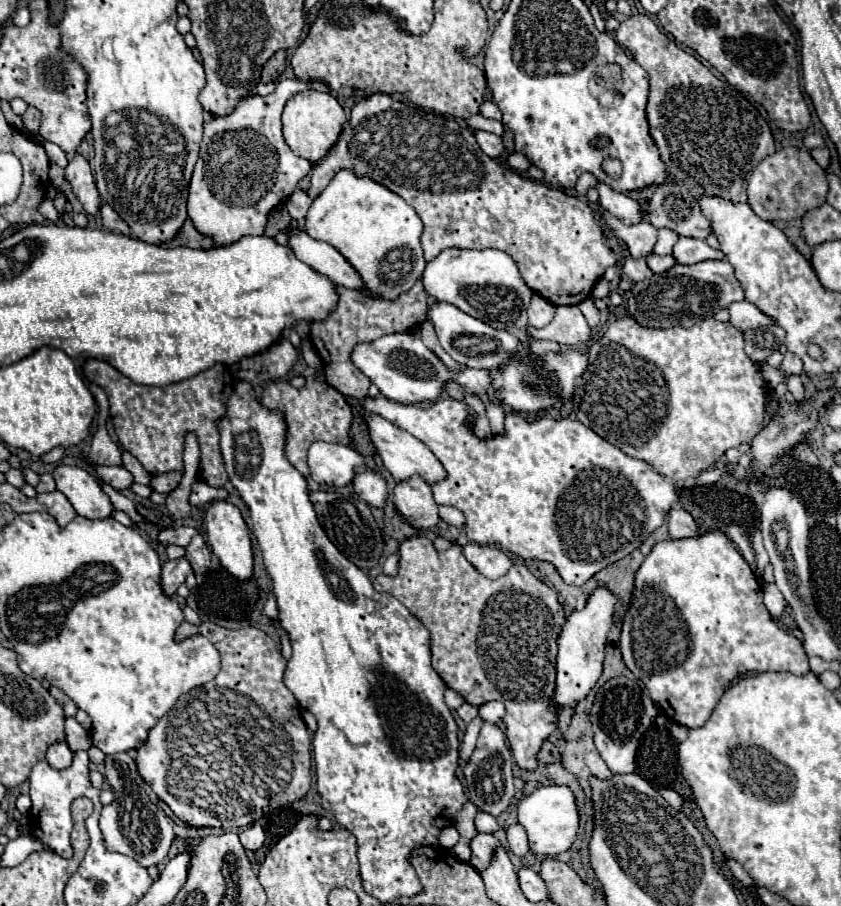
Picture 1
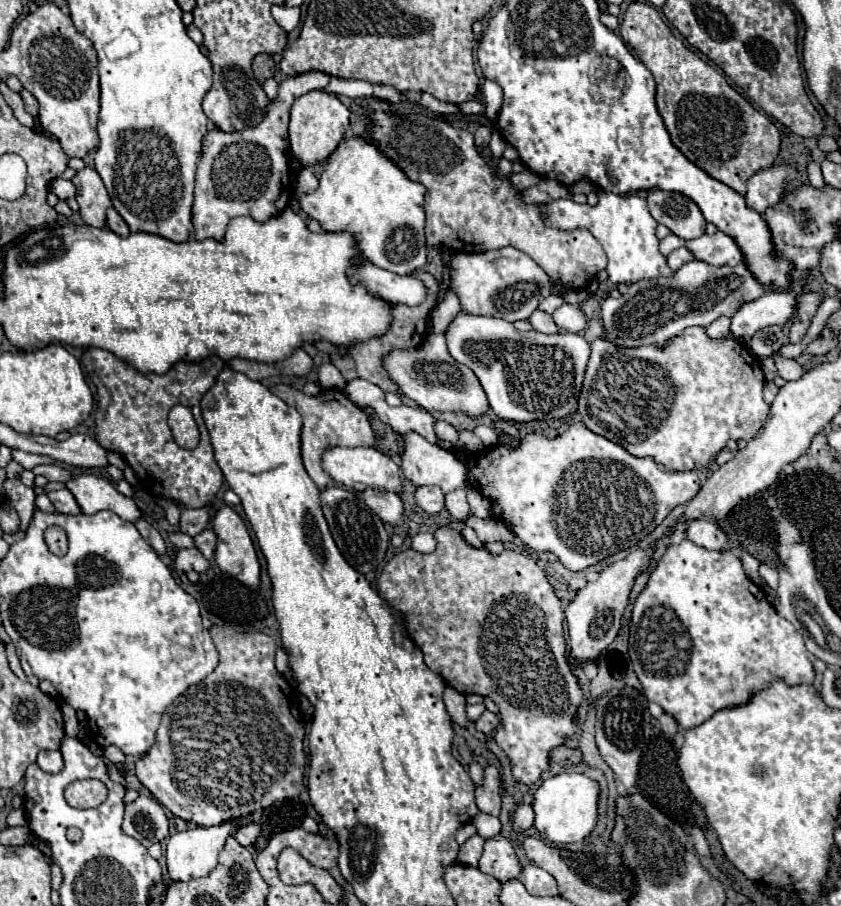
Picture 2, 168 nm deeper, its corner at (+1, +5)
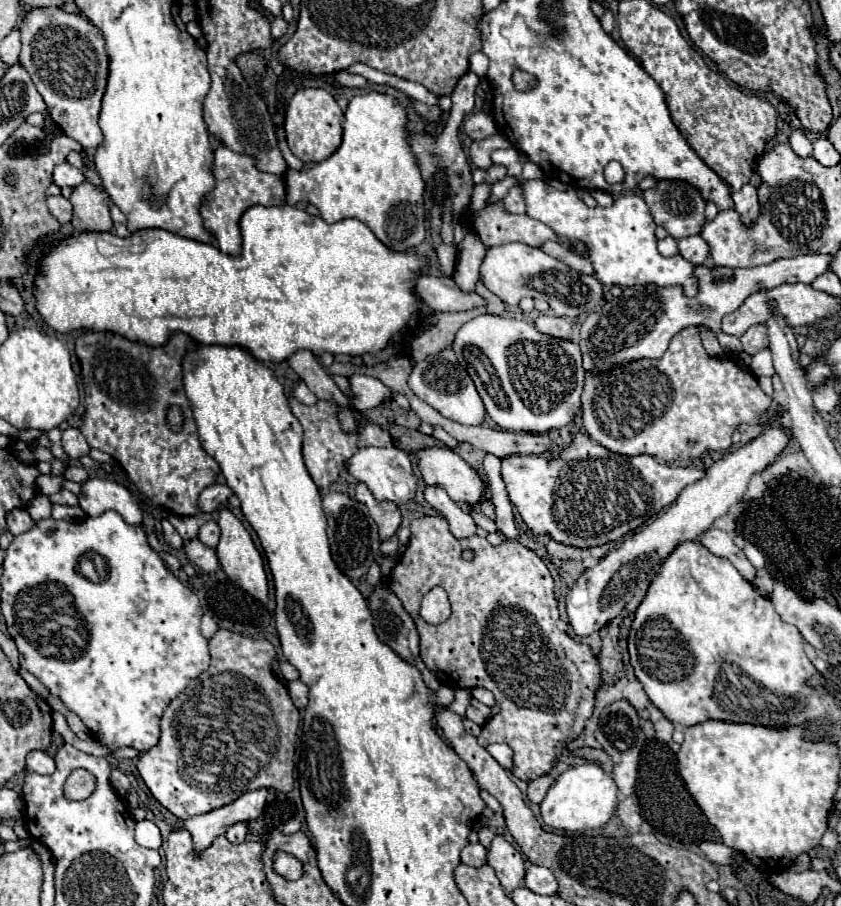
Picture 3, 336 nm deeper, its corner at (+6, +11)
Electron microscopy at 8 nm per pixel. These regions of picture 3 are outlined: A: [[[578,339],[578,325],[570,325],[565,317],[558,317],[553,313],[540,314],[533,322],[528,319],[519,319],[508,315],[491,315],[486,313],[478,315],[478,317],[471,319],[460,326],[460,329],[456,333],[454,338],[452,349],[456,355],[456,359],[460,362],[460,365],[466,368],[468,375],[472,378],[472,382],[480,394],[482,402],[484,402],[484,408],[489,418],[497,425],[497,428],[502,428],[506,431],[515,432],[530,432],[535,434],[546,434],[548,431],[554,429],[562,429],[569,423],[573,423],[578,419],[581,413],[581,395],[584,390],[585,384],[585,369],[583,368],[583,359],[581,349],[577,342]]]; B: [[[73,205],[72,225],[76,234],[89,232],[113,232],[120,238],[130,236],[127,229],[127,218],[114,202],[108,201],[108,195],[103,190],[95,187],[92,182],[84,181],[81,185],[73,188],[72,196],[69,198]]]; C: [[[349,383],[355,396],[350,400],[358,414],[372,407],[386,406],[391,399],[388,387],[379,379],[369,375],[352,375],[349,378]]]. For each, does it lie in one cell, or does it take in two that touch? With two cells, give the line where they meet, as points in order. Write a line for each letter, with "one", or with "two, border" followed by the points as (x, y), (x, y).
A: two, border (533, 321), (533, 324), (541, 332), (550, 336), (576, 340)
B: two, border (108, 201), (110, 216), (113, 231)
C: one

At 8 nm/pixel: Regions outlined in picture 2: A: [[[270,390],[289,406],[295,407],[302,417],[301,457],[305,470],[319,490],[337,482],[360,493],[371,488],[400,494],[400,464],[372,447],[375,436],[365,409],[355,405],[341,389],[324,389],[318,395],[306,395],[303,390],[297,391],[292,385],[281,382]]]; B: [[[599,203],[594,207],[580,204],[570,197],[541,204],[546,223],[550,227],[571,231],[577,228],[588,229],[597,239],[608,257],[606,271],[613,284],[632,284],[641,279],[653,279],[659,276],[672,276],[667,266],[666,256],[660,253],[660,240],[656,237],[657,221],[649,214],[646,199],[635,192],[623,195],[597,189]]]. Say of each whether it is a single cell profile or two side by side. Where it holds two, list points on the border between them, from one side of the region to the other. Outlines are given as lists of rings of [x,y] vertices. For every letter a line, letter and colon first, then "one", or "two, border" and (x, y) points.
A: two, border (371, 446), (327, 446), (320, 454), (319, 459), (321, 468), (332, 482)
B: one

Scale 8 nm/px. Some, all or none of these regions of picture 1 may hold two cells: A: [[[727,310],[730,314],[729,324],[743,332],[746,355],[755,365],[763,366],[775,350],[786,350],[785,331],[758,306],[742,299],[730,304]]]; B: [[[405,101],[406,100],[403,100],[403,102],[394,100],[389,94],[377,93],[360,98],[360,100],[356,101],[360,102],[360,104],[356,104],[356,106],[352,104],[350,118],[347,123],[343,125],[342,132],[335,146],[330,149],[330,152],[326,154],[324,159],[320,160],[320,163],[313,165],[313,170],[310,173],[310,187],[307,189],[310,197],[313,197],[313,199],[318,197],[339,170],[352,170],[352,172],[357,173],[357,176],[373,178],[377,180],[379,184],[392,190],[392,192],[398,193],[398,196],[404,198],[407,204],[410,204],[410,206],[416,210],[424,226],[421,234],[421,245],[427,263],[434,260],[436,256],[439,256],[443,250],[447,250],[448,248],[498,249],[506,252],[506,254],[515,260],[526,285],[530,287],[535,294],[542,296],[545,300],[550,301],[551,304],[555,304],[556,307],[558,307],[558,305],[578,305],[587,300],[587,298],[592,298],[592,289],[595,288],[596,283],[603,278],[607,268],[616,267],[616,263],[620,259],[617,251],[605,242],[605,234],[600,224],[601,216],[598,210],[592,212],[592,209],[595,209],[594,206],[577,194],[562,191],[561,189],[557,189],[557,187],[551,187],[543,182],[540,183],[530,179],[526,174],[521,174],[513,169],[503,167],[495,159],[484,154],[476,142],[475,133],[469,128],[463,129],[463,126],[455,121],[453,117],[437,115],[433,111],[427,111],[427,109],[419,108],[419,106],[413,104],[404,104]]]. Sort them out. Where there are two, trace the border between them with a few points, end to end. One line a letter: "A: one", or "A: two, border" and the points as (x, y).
A: two, border (775, 324), (755, 327), (743, 332)
B: one

